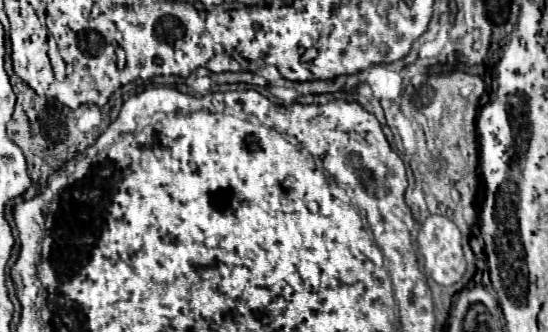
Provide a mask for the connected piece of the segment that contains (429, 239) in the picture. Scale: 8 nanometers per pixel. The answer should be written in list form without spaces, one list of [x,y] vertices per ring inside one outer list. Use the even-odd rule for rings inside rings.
[[[430,215],[418,233],[418,245],[424,255],[424,269],[440,285],[454,285],[466,271],[458,227],[442,217]]]

